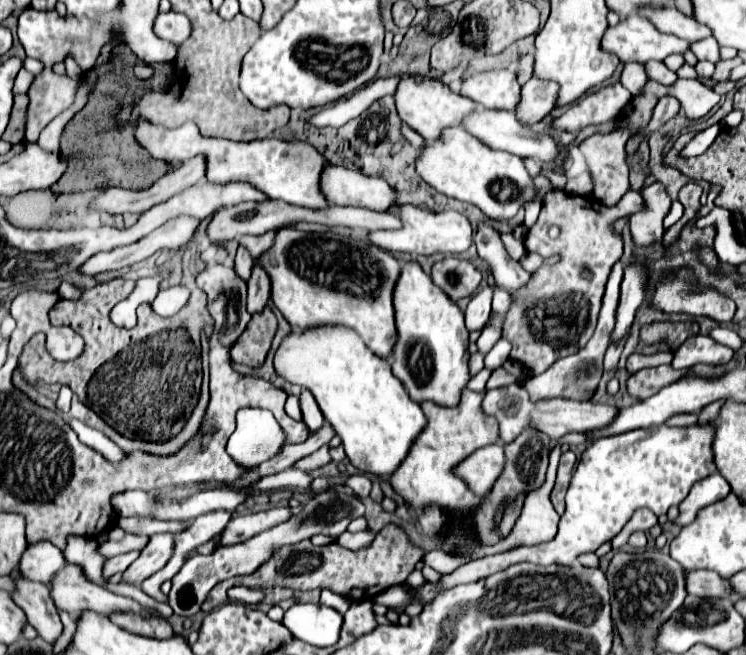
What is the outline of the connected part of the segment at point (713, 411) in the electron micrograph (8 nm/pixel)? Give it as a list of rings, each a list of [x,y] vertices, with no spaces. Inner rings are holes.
[[[715,400],[715,402],[707,404],[707,406],[699,412],[699,420],[703,420],[705,424],[711,422],[711,420],[715,420],[717,414],[719,414],[719,410],[721,410],[721,406],[723,406],[723,402],[725,402],[725,400]]]

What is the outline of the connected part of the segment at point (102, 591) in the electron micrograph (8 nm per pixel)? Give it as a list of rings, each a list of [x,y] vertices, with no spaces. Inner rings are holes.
[[[65,564],[65,566],[59,570],[59,574],[55,574],[55,580],[51,582],[51,598],[53,598],[57,610],[69,612],[69,616],[75,618],[75,620],[77,620],[85,610],[93,610],[93,612],[97,612],[97,614],[101,614],[101,616],[109,616],[109,614],[119,612],[119,610],[133,610],[133,612],[139,612],[139,614],[143,614],[143,616],[149,616],[149,614],[159,616],[155,610],[149,610],[149,608],[137,604],[137,602],[131,600],[131,598],[113,594],[113,592],[109,592],[107,588],[103,588],[103,586],[91,582],[91,580],[83,574],[83,570],[81,570],[79,566],[75,566],[75,564]]]

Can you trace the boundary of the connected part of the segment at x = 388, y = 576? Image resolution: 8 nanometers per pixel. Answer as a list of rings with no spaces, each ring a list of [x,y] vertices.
[[[387,524],[377,536],[375,542],[365,550],[347,550],[341,544],[327,544],[327,546],[313,546],[311,540],[301,540],[299,544],[291,544],[291,548],[279,548],[263,568],[257,568],[251,576],[235,576],[231,580],[219,582],[201,604],[203,612],[211,612],[213,608],[227,602],[227,590],[233,586],[247,586],[247,588],[267,588],[267,586],[285,586],[293,590],[315,590],[315,588],[329,588],[335,594],[349,596],[353,602],[361,602],[367,598],[375,598],[385,588],[403,584],[407,576],[413,572],[415,564],[423,560],[425,550],[413,546],[405,530],[397,524]]]

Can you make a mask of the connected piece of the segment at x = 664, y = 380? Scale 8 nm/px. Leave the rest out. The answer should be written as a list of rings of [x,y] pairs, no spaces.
[[[657,366],[657,368],[645,368],[629,377],[626,387],[631,396],[645,400],[653,396],[659,388],[683,378],[687,370],[673,370],[671,366]]]

